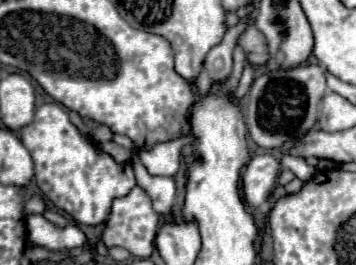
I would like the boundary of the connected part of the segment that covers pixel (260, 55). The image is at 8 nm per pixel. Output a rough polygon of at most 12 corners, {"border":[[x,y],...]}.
{"border":[[248,26],[238,44],[246,64],[262,66],[268,58],[264,36]]}

